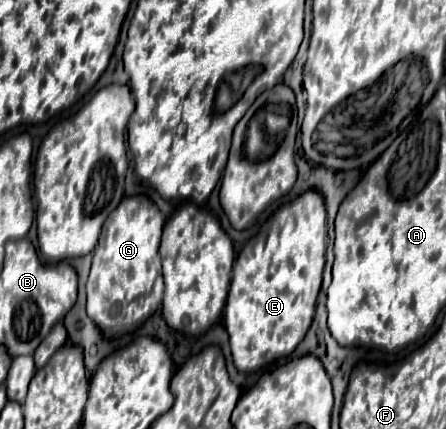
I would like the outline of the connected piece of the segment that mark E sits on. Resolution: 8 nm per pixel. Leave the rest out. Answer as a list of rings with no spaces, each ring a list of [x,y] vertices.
[[[305,191],[301,197],[297,197],[295,201],[281,205],[279,211],[261,227],[259,235],[255,235],[239,253],[235,265],[233,265],[233,281],[230,283],[229,293],[227,296],[227,305],[225,305],[225,329],[229,333],[229,343],[231,353],[233,353],[233,361],[237,371],[241,373],[253,373],[269,363],[273,363],[279,357],[287,357],[295,351],[295,347],[303,341],[307,329],[311,327],[313,315],[315,315],[315,301],[321,289],[321,277],[323,277],[323,267],[325,267],[325,251],[327,251],[327,213],[325,213],[325,203],[319,191]]]

